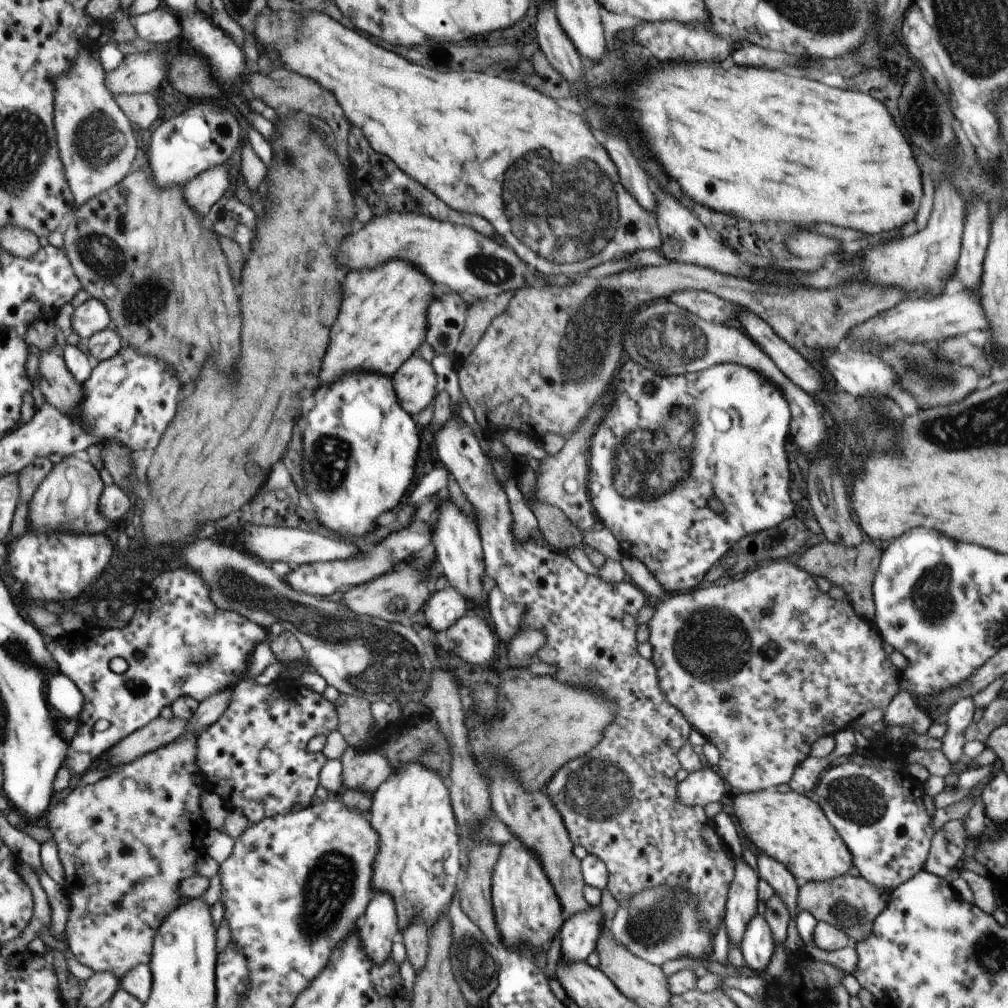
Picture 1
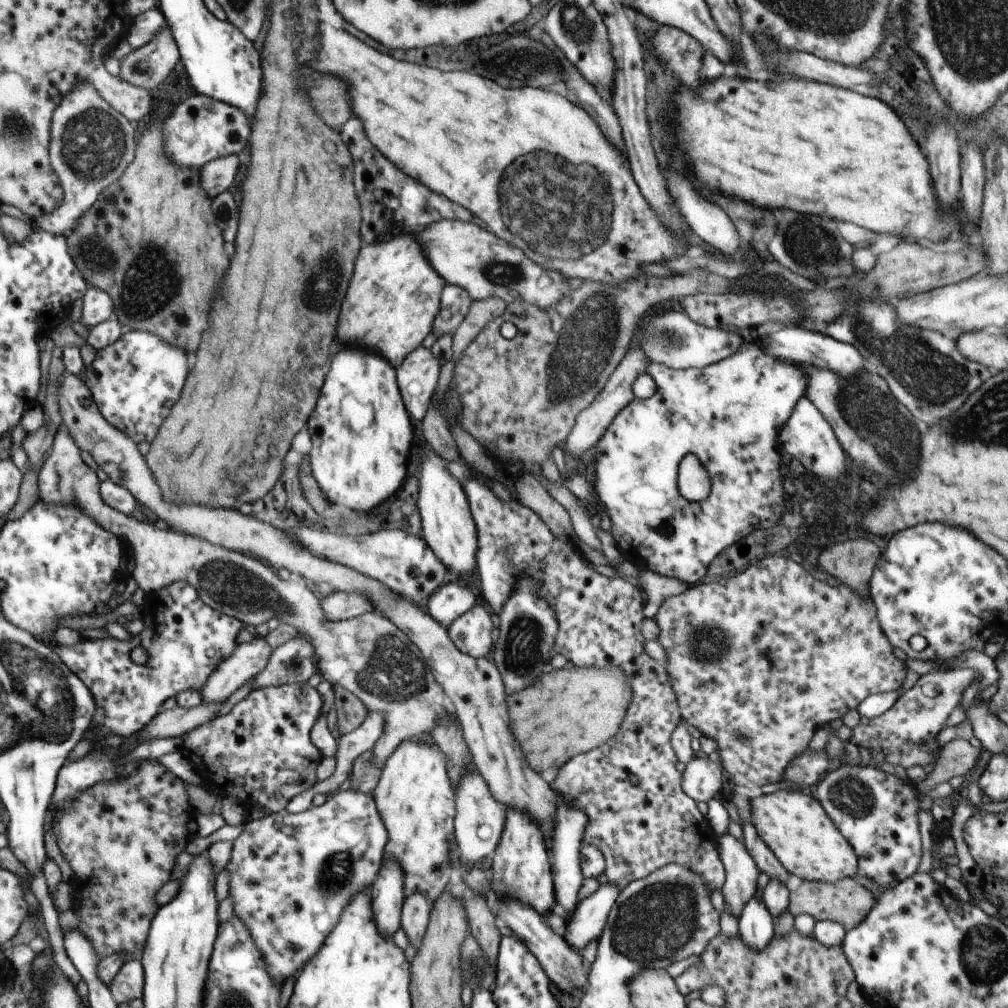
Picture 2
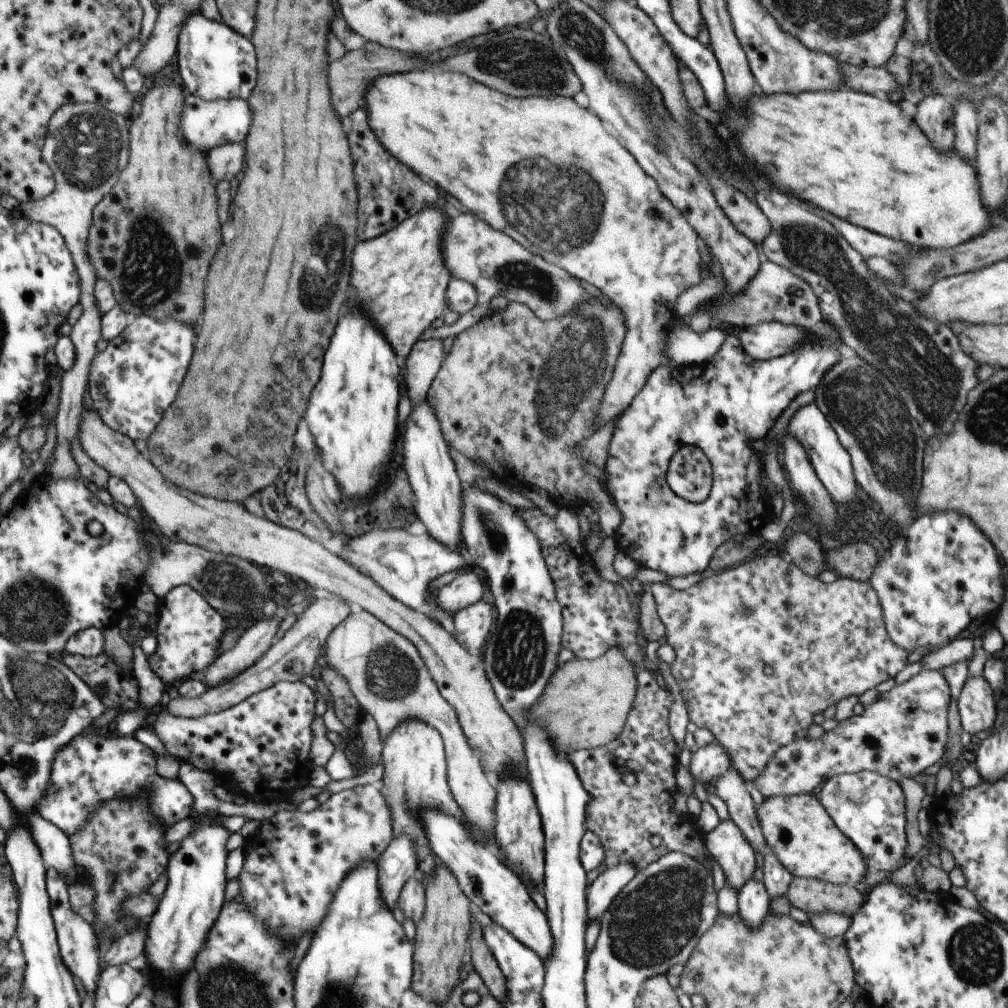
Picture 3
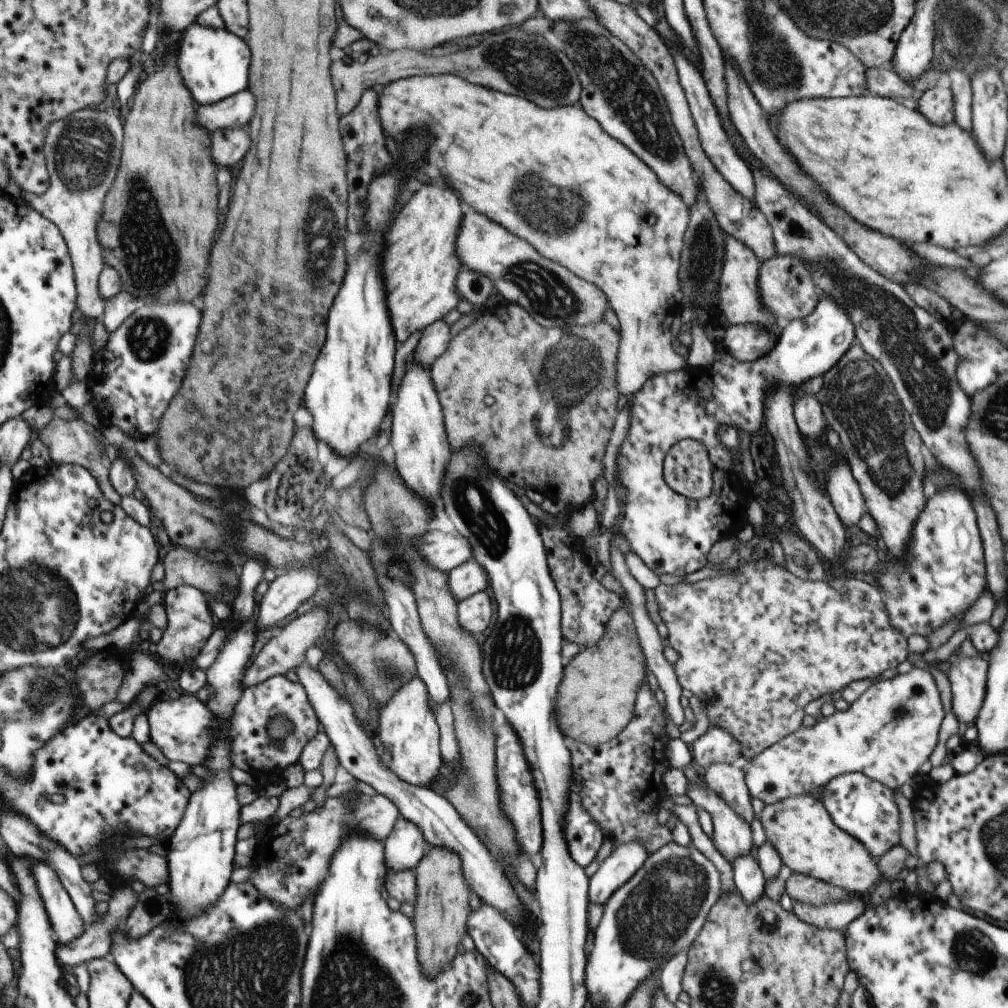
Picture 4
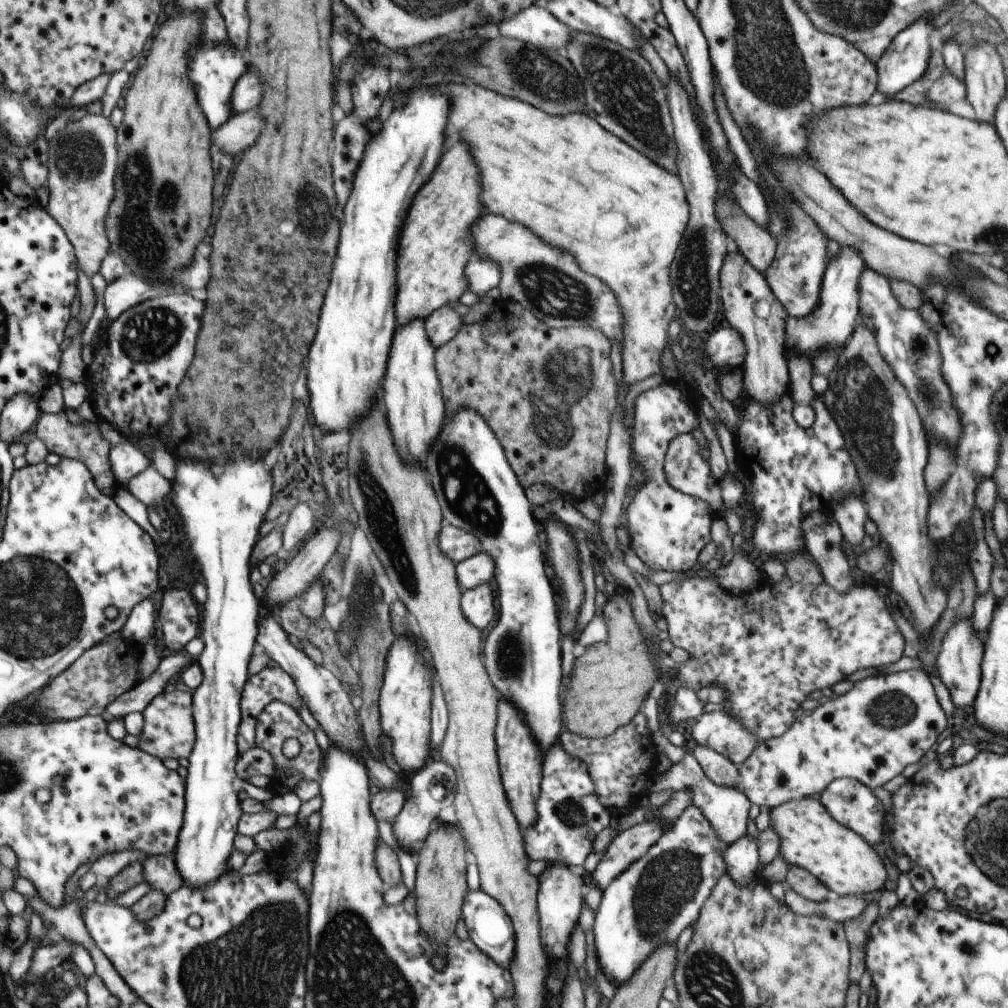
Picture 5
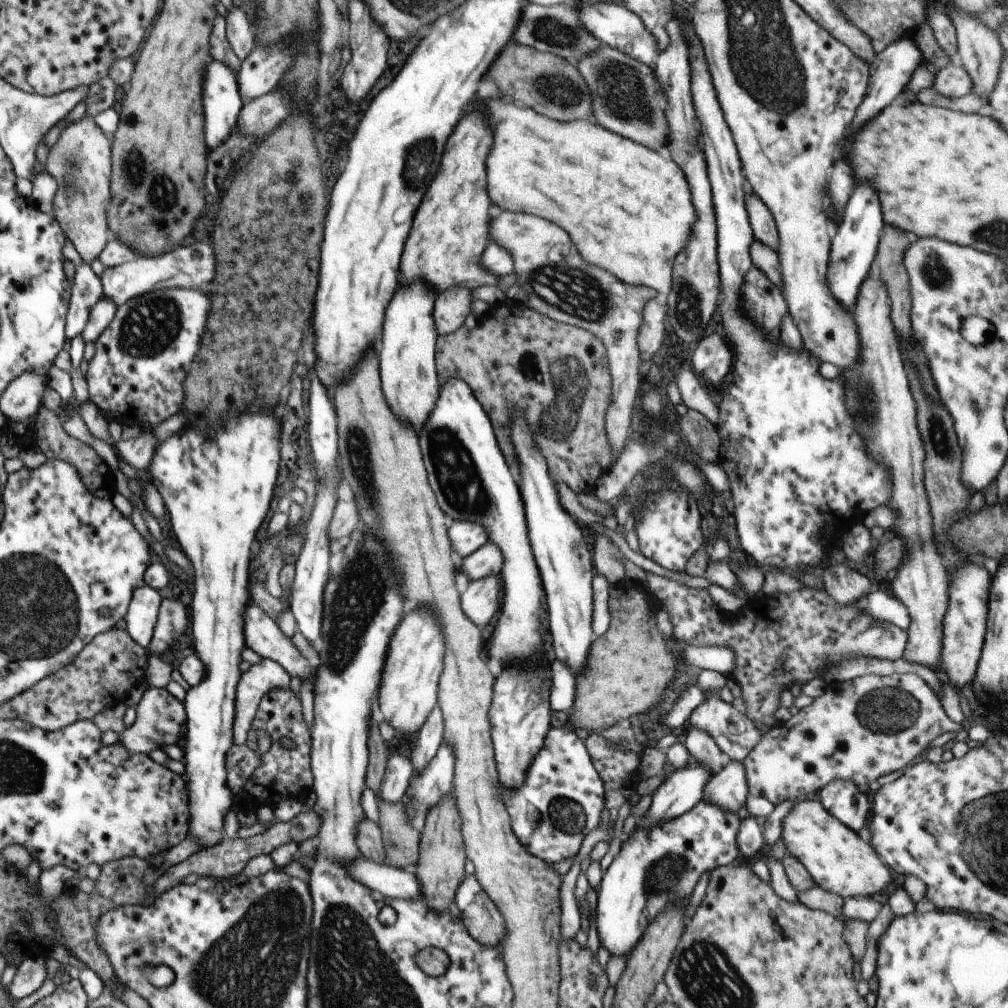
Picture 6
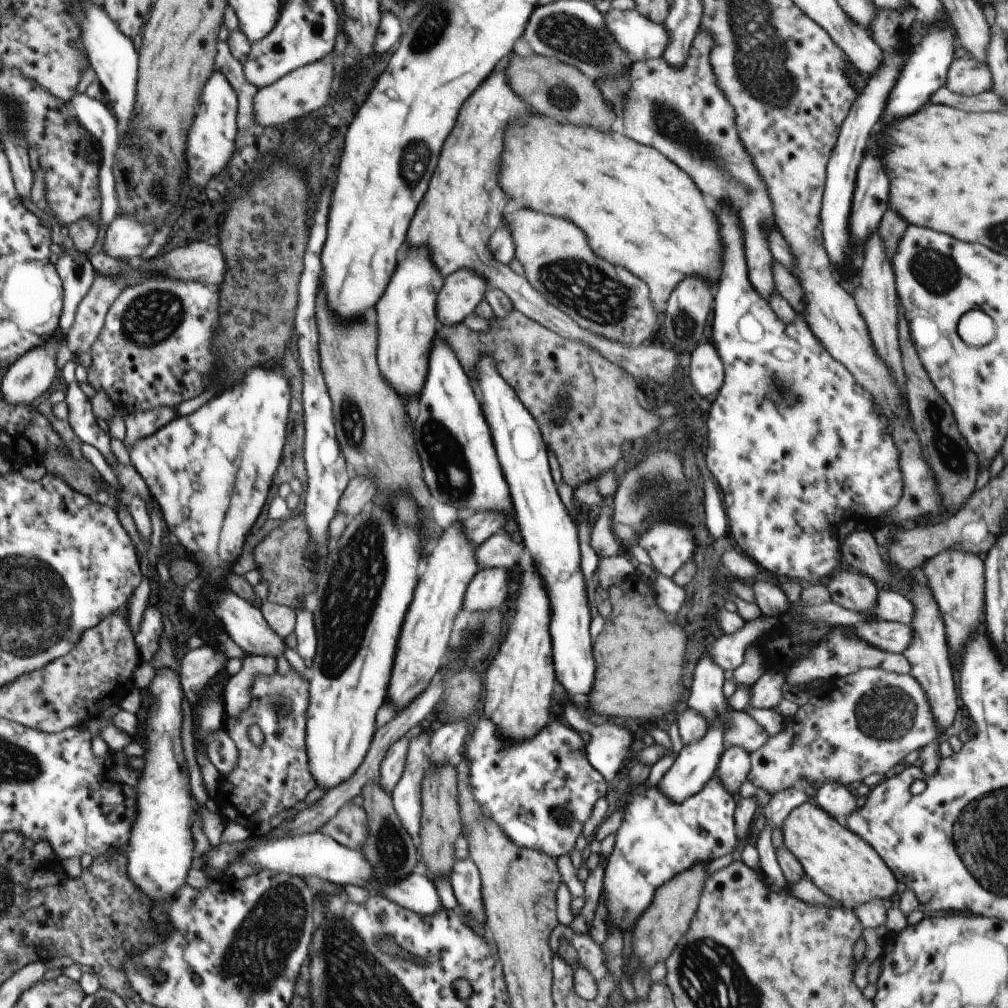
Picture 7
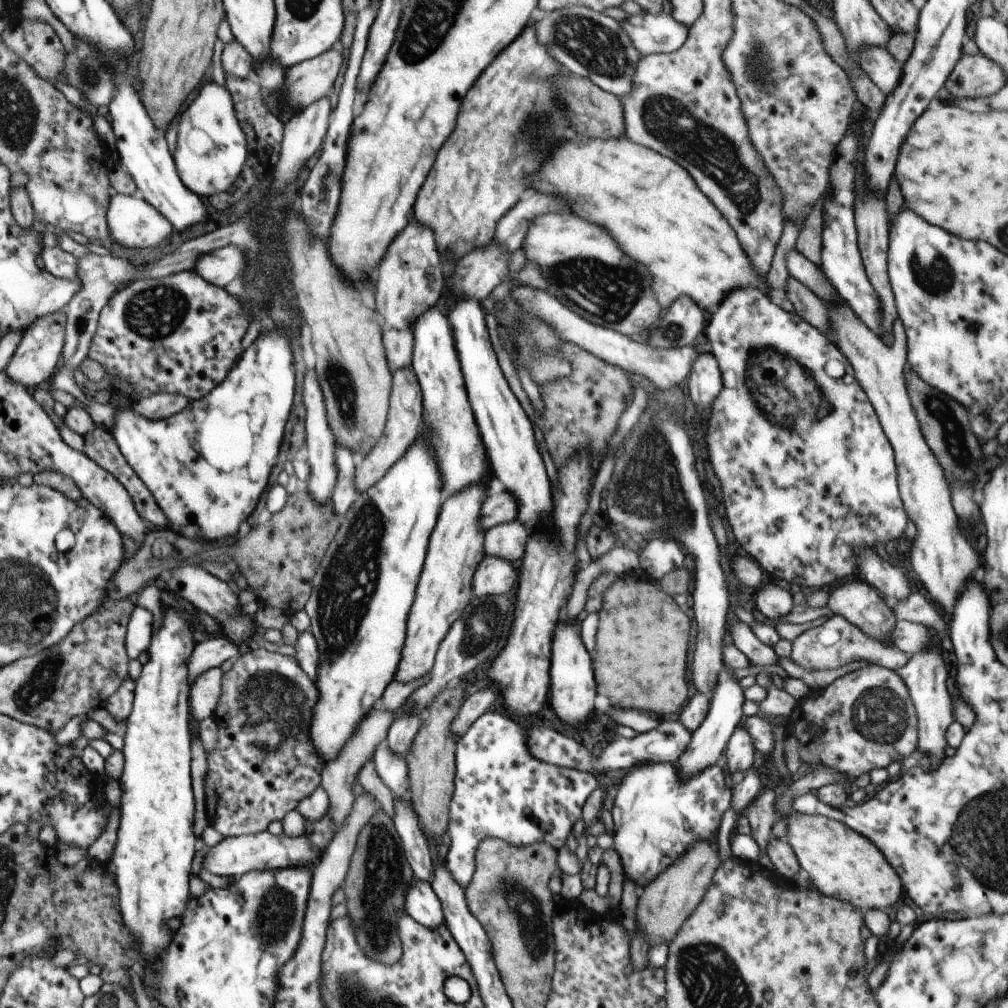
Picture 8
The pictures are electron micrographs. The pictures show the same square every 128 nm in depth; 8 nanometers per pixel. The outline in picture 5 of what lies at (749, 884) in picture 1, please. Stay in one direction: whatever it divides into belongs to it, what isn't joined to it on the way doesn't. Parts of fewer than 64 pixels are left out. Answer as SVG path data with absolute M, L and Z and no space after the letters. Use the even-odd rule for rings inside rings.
M686 754L681 763L672 764L666 773L656 774L653 782L650 782L650 792L653 793L657 791L682 791L685 789L691 794L693 806L696 806L703 813L703 816L707 818L708 823L719 834L724 844L734 843L738 841L738 838L746 835L751 801L739 787L716 785L711 782L692 754Z

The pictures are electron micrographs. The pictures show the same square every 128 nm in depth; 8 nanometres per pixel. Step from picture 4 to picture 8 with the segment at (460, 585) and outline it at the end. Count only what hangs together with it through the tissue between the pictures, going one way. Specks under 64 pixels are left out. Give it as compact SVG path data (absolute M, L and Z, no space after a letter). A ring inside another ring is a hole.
M518 520L493 526L485 532L485 554L508 562L516 561L524 556L531 533L532 531Z

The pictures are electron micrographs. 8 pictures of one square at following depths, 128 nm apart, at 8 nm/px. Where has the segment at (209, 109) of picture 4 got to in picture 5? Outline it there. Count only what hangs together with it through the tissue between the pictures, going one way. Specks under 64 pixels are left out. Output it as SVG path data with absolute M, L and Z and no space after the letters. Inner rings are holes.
M248 64L248 70L244 72L244 76L240 78L239 84L234 90L232 100L234 115L244 114L244 112L250 112L252 108L256 108L262 100L262 90L264 90L264 86L260 82L256 70L252 68L252 64Z

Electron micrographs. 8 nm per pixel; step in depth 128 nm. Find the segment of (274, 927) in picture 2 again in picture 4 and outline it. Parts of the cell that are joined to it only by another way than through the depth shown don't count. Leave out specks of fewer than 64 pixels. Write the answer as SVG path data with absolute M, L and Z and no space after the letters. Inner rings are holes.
M358 793L355 808L349 810L345 795L327 797L323 806L308 814L298 818L288 815L270 822L257 836L260 845L255 862L250 866L252 872L248 882L282 910L297 912L308 896L316 896L320 890L320 884L330 872L330 858L340 846L344 834L366 834L384 842L401 816L394 802L380 794L367 796Z

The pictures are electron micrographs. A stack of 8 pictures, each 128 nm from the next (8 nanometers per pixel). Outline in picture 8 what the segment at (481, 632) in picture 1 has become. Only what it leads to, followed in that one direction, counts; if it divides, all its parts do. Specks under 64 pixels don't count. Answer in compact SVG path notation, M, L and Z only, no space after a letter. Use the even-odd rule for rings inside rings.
M485 555L474 573L472 592L478 598L505 595L517 582L518 574L512 562Z

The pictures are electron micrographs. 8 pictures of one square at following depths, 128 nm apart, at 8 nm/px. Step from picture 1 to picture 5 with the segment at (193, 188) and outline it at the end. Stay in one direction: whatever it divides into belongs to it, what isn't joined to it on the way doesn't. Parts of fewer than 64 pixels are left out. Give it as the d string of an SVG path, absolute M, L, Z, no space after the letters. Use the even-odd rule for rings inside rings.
M250 110L244 114L235 114L227 123L216 128L212 142L220 147L222 154L238 154L256 142L262 128L264 118L260 118L260 112Z

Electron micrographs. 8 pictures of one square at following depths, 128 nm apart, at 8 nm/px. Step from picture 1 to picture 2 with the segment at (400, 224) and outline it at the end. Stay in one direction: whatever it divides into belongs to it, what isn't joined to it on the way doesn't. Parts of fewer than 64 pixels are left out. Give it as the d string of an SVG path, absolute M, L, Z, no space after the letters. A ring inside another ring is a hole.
M439 220L412 233L434 272L448 285L461 286L473 301L498 297L508 303L522 298L534 306L548 310L564 298L569 290L568 277L554 270L544 270L532 262L522 250L510 246L486 228L461 220Z

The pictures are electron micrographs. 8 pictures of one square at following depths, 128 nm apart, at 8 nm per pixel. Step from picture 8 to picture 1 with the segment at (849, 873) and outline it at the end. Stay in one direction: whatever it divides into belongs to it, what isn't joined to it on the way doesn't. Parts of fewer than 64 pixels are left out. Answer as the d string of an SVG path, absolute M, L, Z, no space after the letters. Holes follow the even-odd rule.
M773 787L733 796L734 816L758 852L783 864L795 878L810 881L836 879L852 868L852 855L812 795L780 792Z

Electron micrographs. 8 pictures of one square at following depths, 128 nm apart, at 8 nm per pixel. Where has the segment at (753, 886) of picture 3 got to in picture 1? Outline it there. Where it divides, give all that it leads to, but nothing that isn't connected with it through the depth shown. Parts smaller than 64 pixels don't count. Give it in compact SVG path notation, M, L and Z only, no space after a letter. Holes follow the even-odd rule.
M756 913L756 916L748 922L748 928L742 938L741 951L745 966L754 972L766 970L774 949L772 930L766 922L765 915Z

